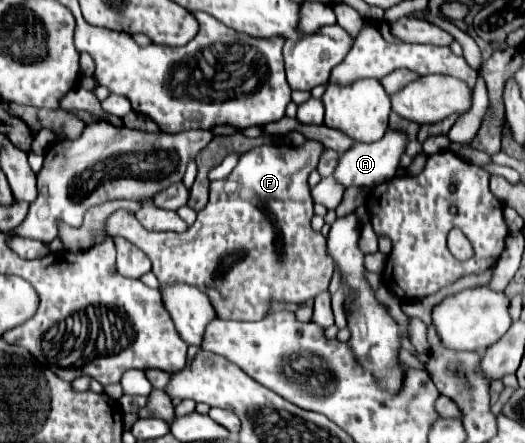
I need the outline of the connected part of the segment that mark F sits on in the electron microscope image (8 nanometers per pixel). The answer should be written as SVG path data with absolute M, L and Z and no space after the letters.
M308 138L300 146L258 146L240 156L240 162L230 176L210 184L210 200L198 212L194 226L190 226L186 232L150 232L128 210L116 210L110 218L106 218L106 234L122 236L134 246L142 248L142 252L146 252L152 260L152 272L160 280L160 286L170 282L196 284L208 294L218 318L254 322L272 312L270 302L274 300L304 304L328 290L334 272L332 258L326 258L326 238L320 232L314 232L310 226L314 210L308 174L318 166L324 150L326 148L322 142Z

